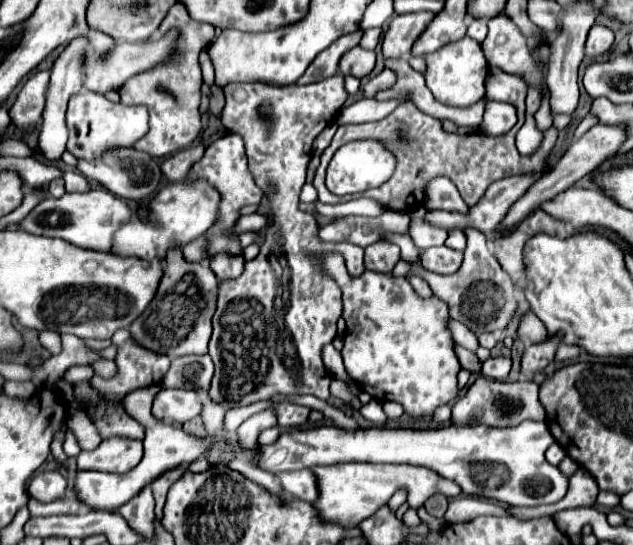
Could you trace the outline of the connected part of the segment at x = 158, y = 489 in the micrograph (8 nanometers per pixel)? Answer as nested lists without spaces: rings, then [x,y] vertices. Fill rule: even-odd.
[[[177,466],[173,470],[167,470],[167,474],[161,474],[161,478],[153,480],[151,488],[153,488],[153,496],[155,496],[155,516],[161,520],[163,518],[163,506],[165,506],[165,496],[167,496],[167,490],[169,486],[179,480],[183,474],[183,468]]]

